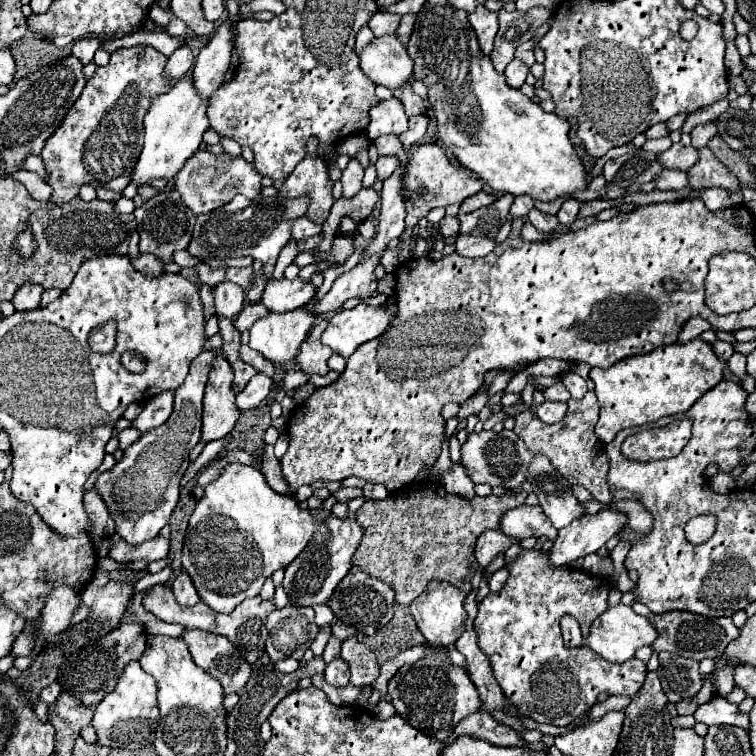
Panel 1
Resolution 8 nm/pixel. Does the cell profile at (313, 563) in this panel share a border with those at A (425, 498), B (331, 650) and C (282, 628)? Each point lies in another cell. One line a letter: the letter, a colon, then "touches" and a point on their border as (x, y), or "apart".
A: touches (360, 541)
B: apart
C: touches (299, 606)

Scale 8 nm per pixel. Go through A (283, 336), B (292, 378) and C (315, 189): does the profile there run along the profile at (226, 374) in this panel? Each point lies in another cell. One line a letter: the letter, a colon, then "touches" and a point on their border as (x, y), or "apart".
A: apart
B: apart
C: apart

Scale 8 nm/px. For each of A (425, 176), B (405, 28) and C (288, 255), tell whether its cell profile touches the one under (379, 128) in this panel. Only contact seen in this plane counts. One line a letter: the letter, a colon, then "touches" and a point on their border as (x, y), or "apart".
A: apart
B: apart
C: apart

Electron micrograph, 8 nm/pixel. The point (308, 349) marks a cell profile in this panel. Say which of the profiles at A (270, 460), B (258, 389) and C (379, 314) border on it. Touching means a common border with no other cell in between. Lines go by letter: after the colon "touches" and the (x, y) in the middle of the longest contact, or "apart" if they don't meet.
A: apart
B: apart
C: touches (324, 343)

